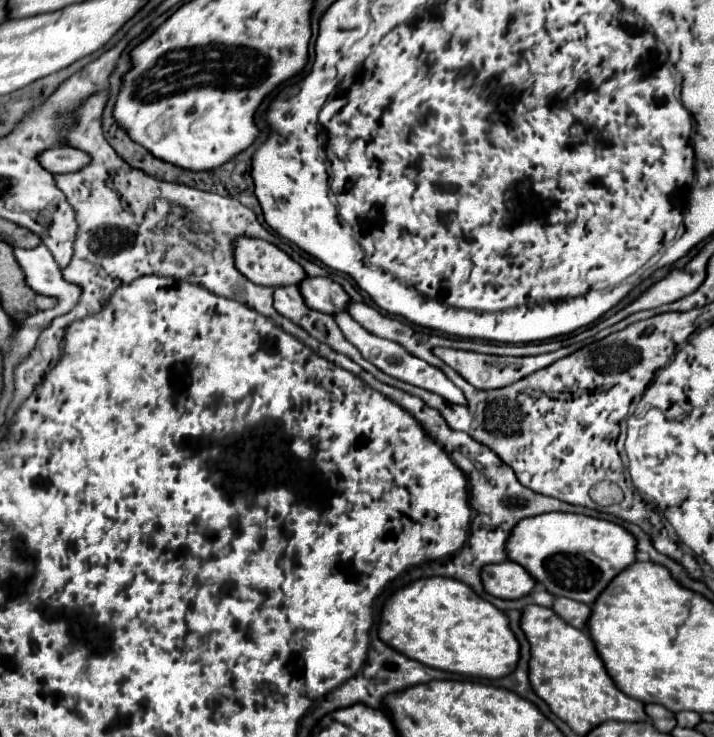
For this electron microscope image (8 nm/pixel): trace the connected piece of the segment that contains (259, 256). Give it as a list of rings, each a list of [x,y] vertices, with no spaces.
[[[239,236],[233,240],[233,258],[237,270],[261,286],[275,288],[285,284],[299,284],[305,278],[303,268],[295,260],[291,260],[275,244],[261,238]]]

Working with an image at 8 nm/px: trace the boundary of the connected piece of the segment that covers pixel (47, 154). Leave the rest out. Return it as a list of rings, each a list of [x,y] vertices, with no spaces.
[[[55,146],[51,150],[39,152],[37,162],[47,168],[51,174],[63,174],[63,172],[77,172],[89,164],[89,156],[77,148],[67,146]]]

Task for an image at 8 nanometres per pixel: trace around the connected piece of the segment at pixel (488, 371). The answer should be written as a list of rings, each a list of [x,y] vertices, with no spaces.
[[[573,346],[549,352],[549,354],[539,354],[539,356],[525,356],[525,358],[511,358],[511,356],[487,356],[479,352],[467,352],[467,350],[453,350],[453,348],[433,348],[433,354],[441,358],[447,366],[451,366],[455,372],[459,372],[469,384],[475,388],[501,388],[507,384],[513,384],[525,376],[529,376],[535,370],[541,370],[555,360],[567,356],[573,352]]]

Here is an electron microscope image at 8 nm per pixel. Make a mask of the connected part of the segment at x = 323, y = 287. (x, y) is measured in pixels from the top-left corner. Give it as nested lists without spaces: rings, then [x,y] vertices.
[[[307,276],[299,284],[299,292],[309,308],[325,312],[325,314],[343,312],[349,304],[347,292],[337,282],[329,278],[321,278],[321,276],[315,276],[315,278]]]

